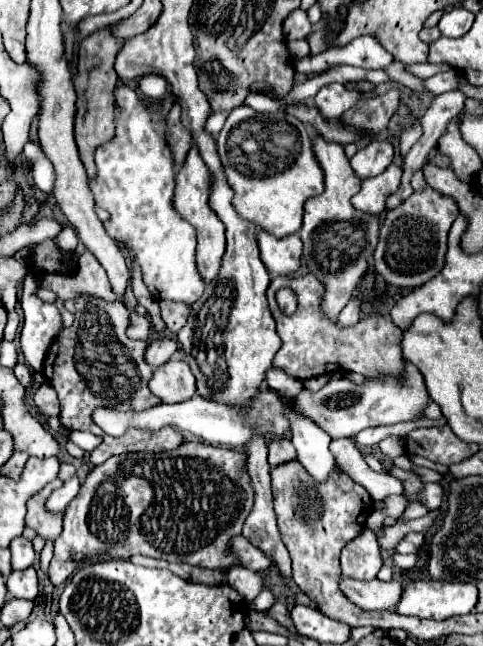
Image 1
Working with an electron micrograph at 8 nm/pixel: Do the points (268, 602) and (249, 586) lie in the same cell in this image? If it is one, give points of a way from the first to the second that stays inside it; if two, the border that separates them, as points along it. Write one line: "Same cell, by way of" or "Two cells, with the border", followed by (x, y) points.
Two cells, with the border (249, 603), (252, 600), (255, 600), (258, 597), (258, 594), (260, 594), (260, 592), (265, 587)

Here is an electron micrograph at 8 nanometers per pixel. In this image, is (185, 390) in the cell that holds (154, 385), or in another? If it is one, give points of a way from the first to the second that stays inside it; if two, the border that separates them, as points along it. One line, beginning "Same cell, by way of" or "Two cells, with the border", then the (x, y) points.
Same cell, by way of (170, 391)

